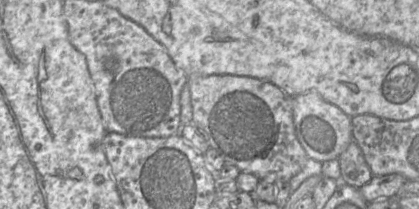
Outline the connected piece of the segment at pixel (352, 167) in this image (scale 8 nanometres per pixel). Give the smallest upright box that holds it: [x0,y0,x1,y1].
[338,141,373,188]

